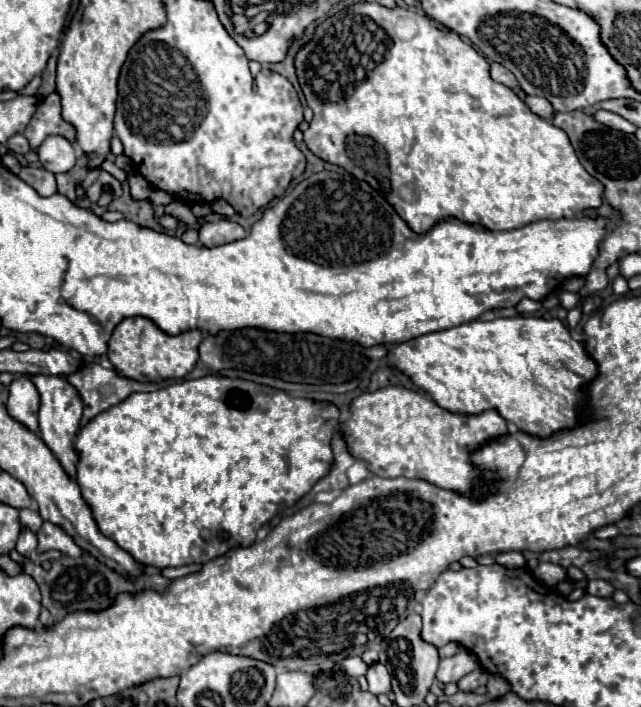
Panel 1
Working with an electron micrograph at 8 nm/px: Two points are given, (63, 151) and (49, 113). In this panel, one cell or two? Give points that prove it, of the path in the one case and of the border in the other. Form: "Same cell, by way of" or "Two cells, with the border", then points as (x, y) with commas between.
Two cells, with the border (37, 150), (41, 143), (51, 135), (65, 137), (65, 139), (76, 145)

